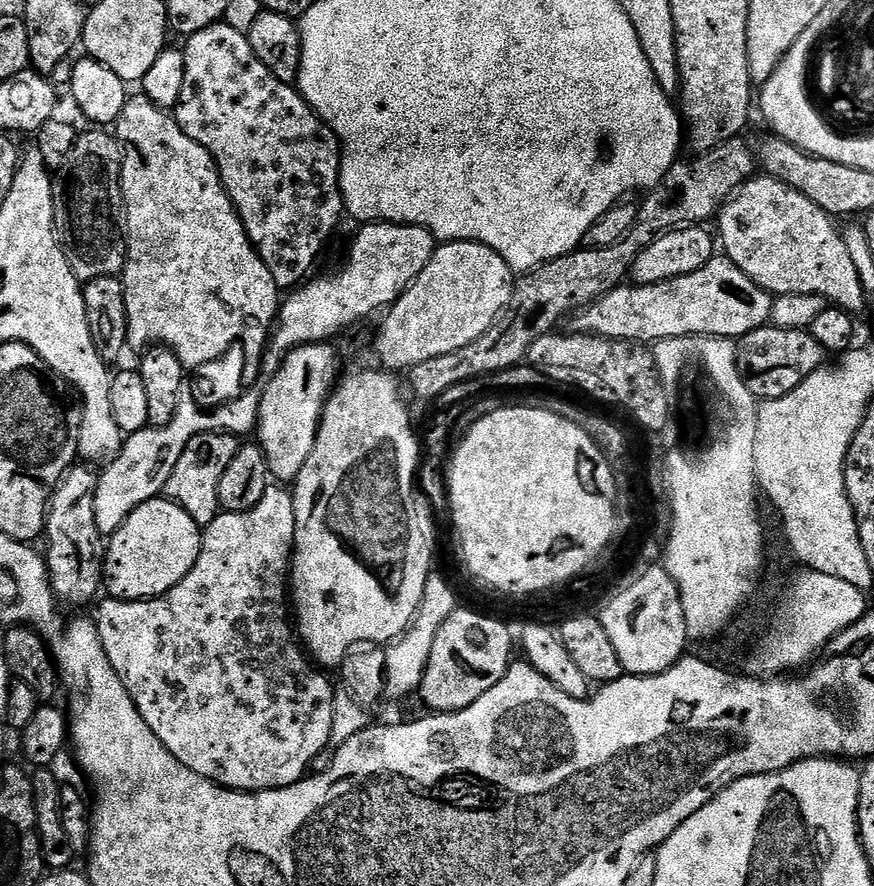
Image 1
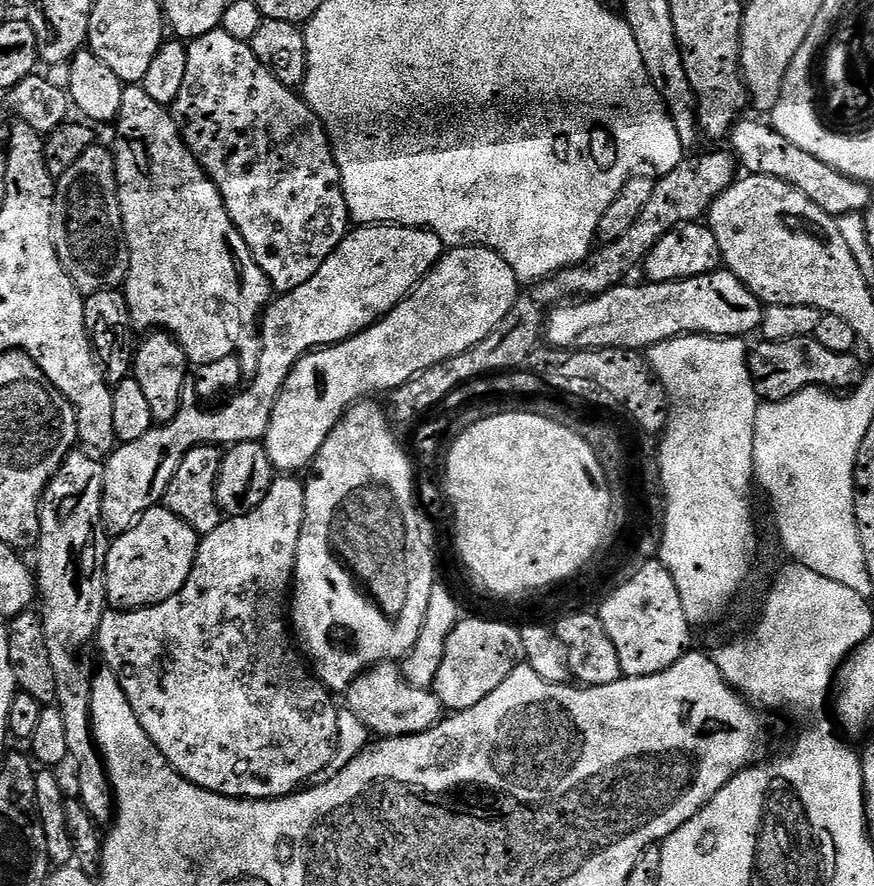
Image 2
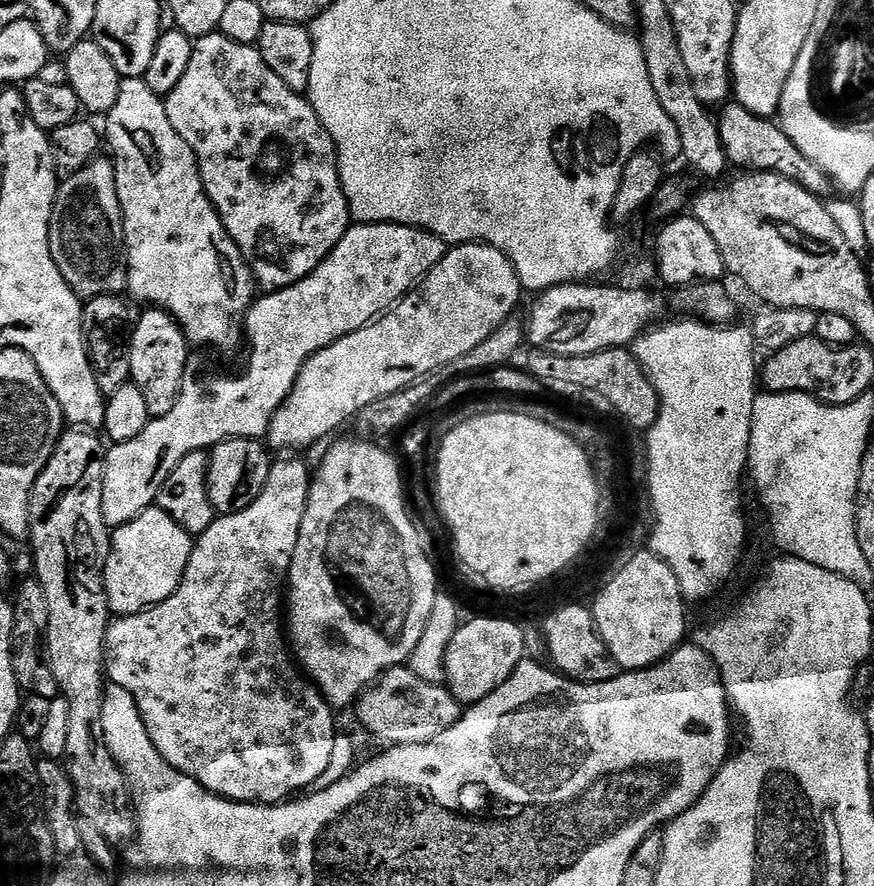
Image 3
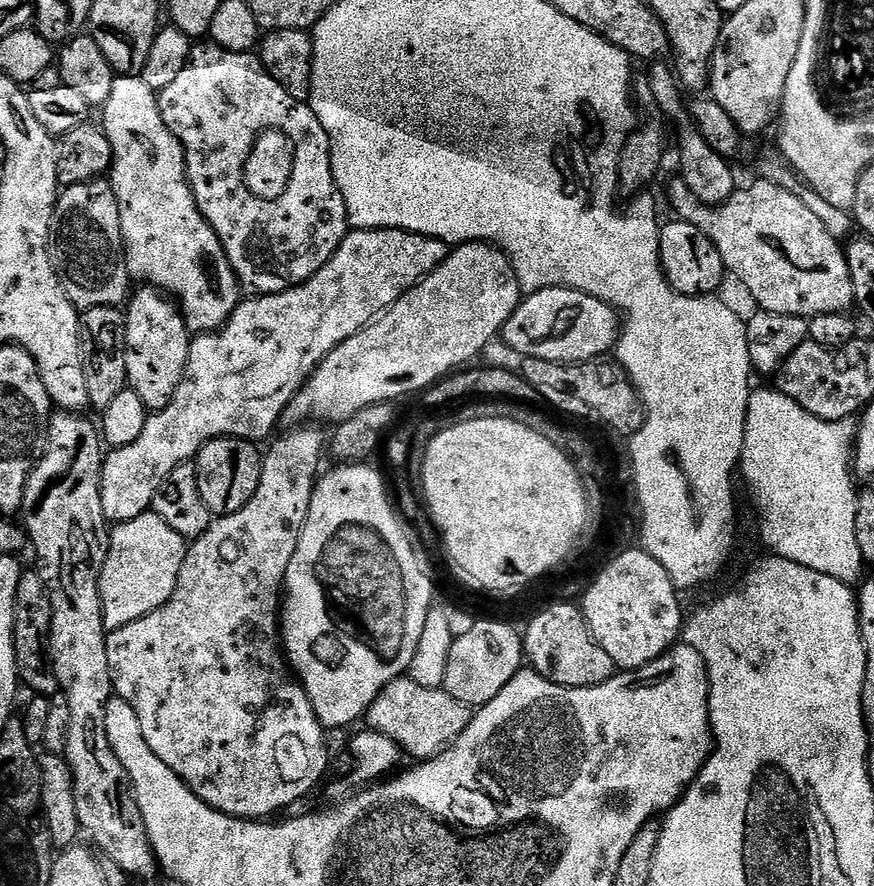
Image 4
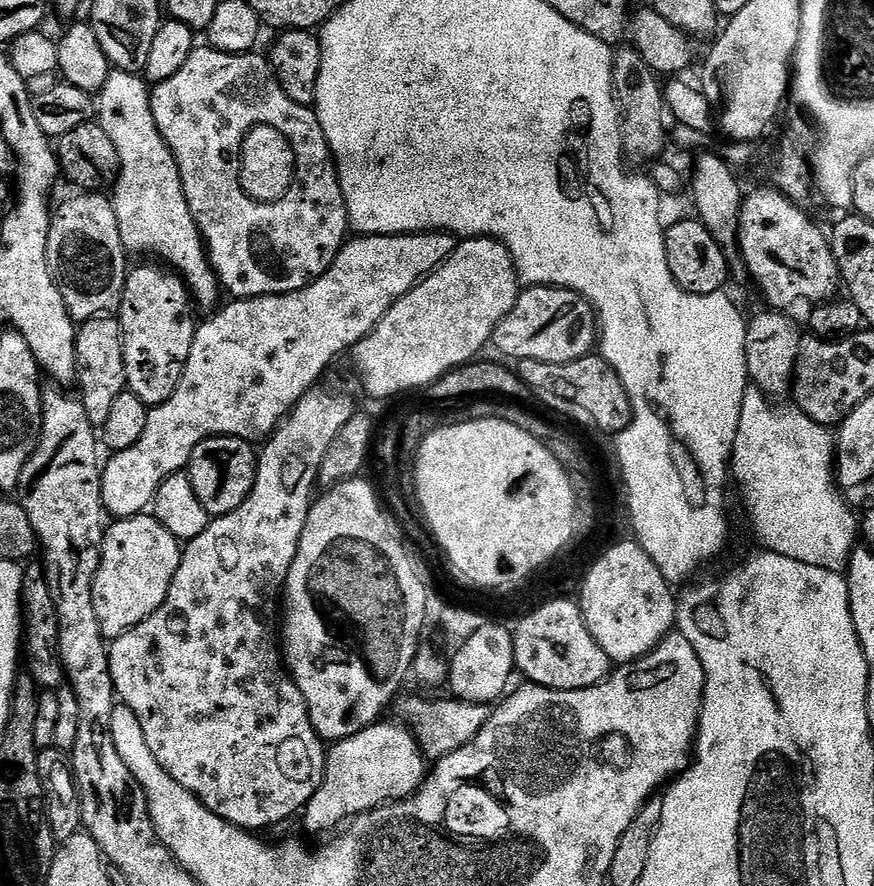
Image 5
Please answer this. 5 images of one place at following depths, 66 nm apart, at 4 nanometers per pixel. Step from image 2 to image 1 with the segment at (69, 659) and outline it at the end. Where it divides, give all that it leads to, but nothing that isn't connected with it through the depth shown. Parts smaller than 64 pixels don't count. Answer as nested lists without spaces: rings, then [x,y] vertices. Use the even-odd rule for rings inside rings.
[[[73,466],[69,468],[64,479],[60,481],[58,487],[53,491],[52,503],[48,505],[48,523],[46,525],[46,540],[48,536],[48,552],[46,551],[48,581],[52,584],[52,593],[55,594],[57,601],[61,605],[88,604],[92,599],[95,601],[101,595],[99,592],[102,592],[106,540],[98,530],[98,522],[94,520],[97,479],[97,473],[91,467]]]

